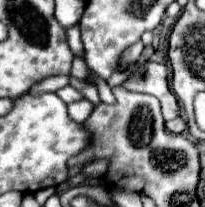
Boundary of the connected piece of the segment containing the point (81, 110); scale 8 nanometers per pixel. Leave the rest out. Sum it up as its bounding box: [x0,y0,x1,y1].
[69,100,93,122]

